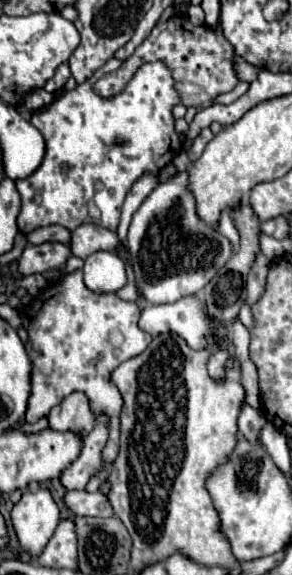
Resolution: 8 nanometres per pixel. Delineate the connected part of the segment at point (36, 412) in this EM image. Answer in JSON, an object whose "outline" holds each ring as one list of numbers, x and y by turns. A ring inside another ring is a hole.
{"outline":[[81,269,67,273,61,281,47,287,25,309,23,327,29,333,27,355,31,359,31,395,25,419,35,423,47,415,61,397,83,391,91,401,95,415,109,415,109,443,103,449,103,463,109,465,117,457,119,411,123,407,119,389,111,383,111,371,123,361,145,351,151,335,137,327,137,303,127,303,115,293,95,293,85,287]]}

